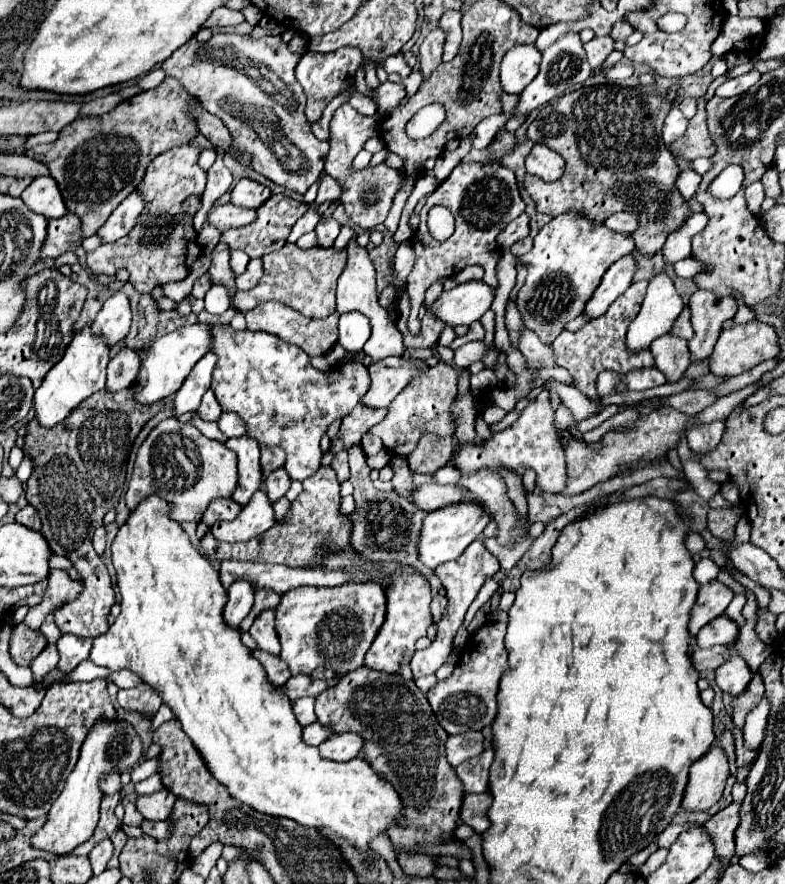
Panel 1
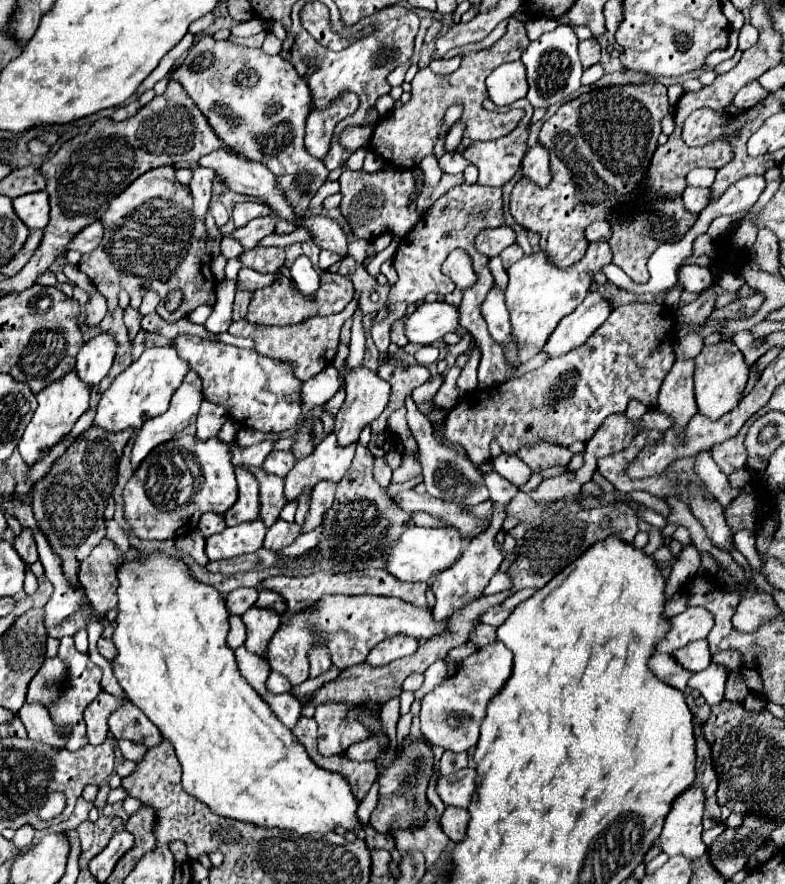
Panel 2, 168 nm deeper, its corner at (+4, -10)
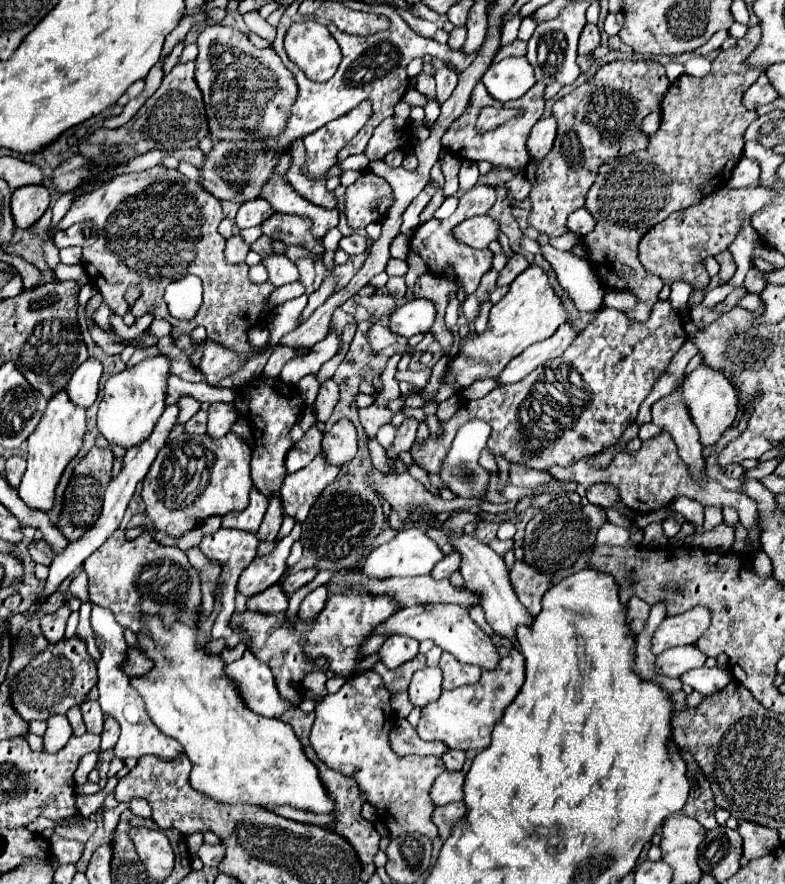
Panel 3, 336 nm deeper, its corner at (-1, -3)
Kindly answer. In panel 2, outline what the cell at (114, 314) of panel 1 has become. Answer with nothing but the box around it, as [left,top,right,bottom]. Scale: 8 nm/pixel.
[75,331,119,385]

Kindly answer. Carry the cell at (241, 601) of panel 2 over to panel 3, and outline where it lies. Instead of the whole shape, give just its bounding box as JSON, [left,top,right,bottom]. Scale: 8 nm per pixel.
[238,522,300,598]

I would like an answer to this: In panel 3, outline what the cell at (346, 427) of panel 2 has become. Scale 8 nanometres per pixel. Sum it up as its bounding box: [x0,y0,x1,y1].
[320,420,356,466]

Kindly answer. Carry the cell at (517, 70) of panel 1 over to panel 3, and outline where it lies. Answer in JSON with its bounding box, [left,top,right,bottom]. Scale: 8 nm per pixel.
[482,58,536,100]

